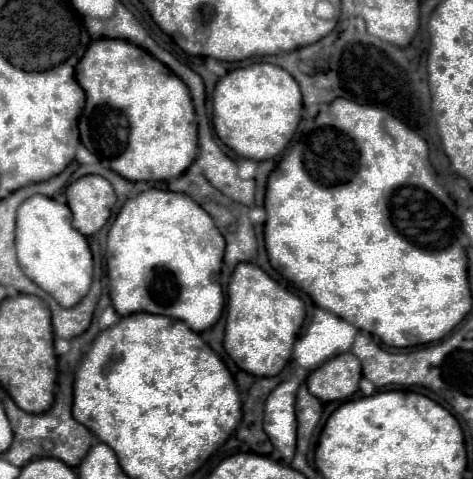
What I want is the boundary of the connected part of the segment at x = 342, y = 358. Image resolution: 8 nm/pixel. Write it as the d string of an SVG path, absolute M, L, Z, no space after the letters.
M344 352L336 358L330 358L324 366L316 368L314 372L310 372L306 384L310 394L320 398L322 402L332 402L350 398L358 390L360 378L360 360L354 354Z

